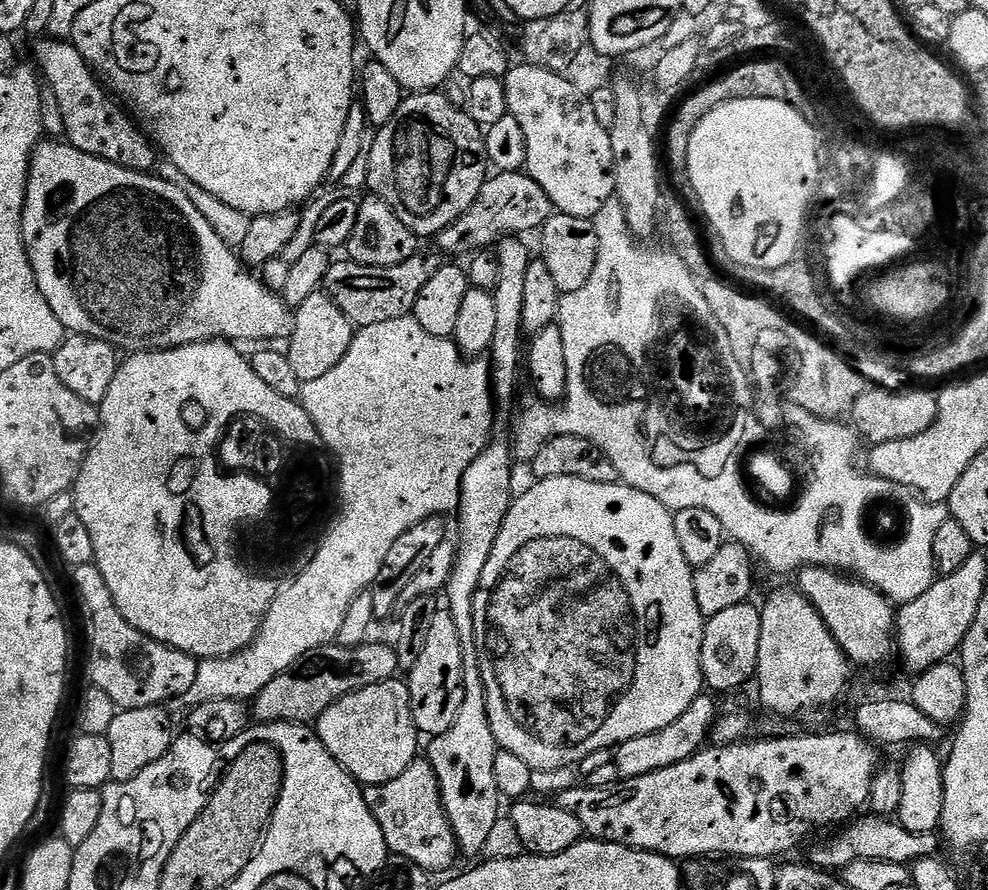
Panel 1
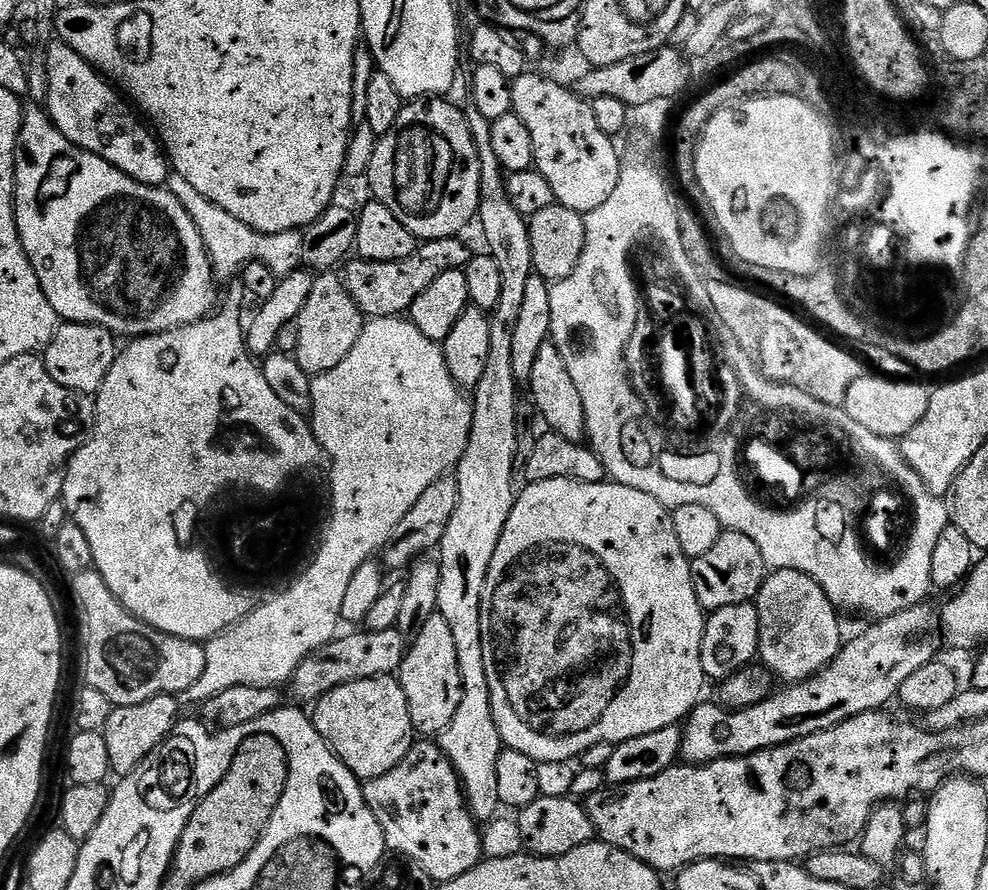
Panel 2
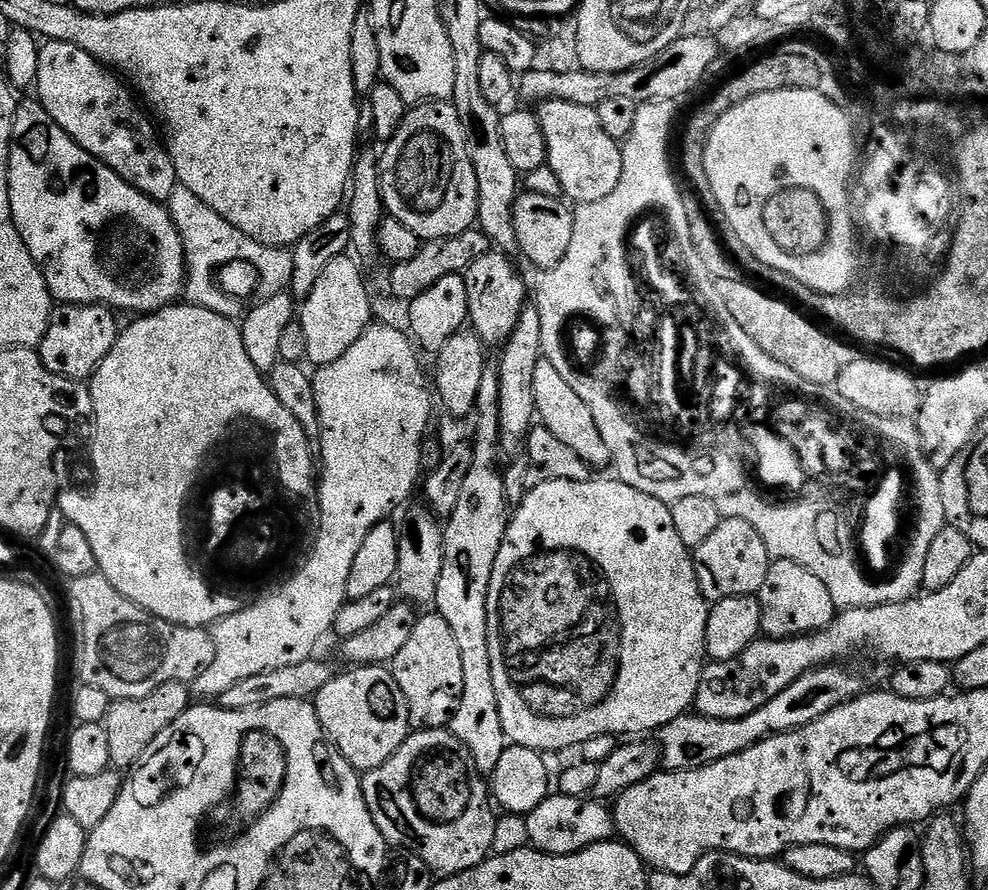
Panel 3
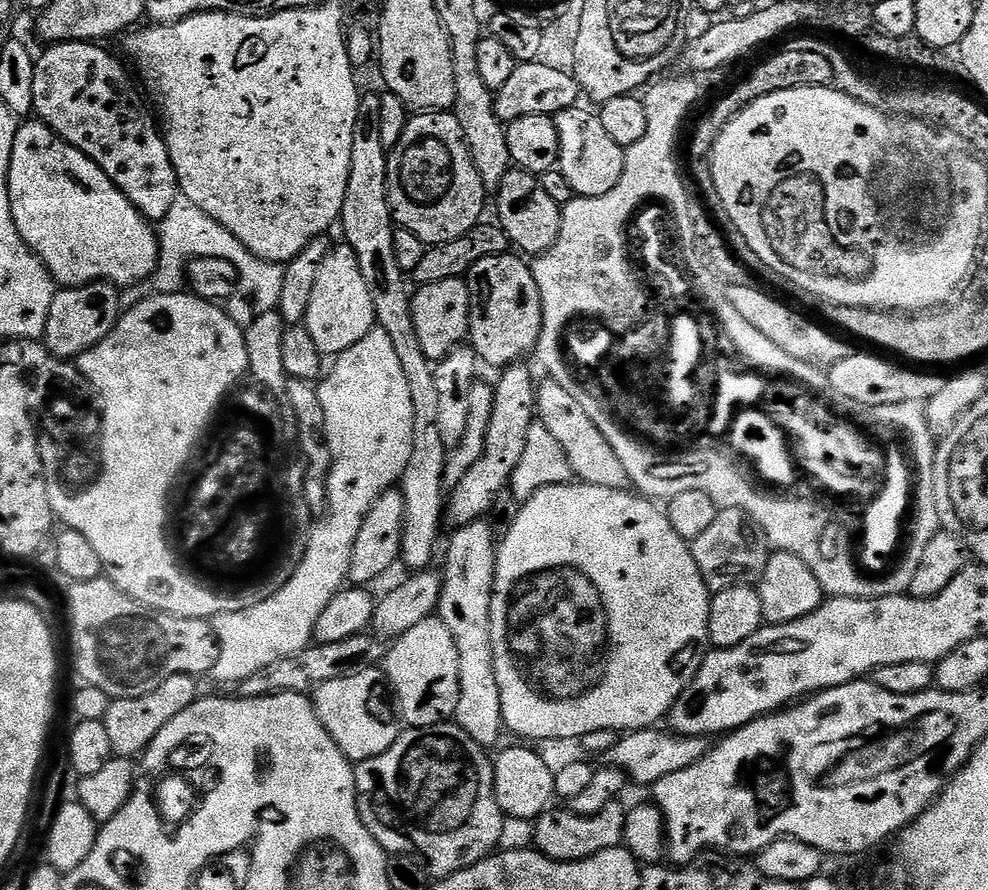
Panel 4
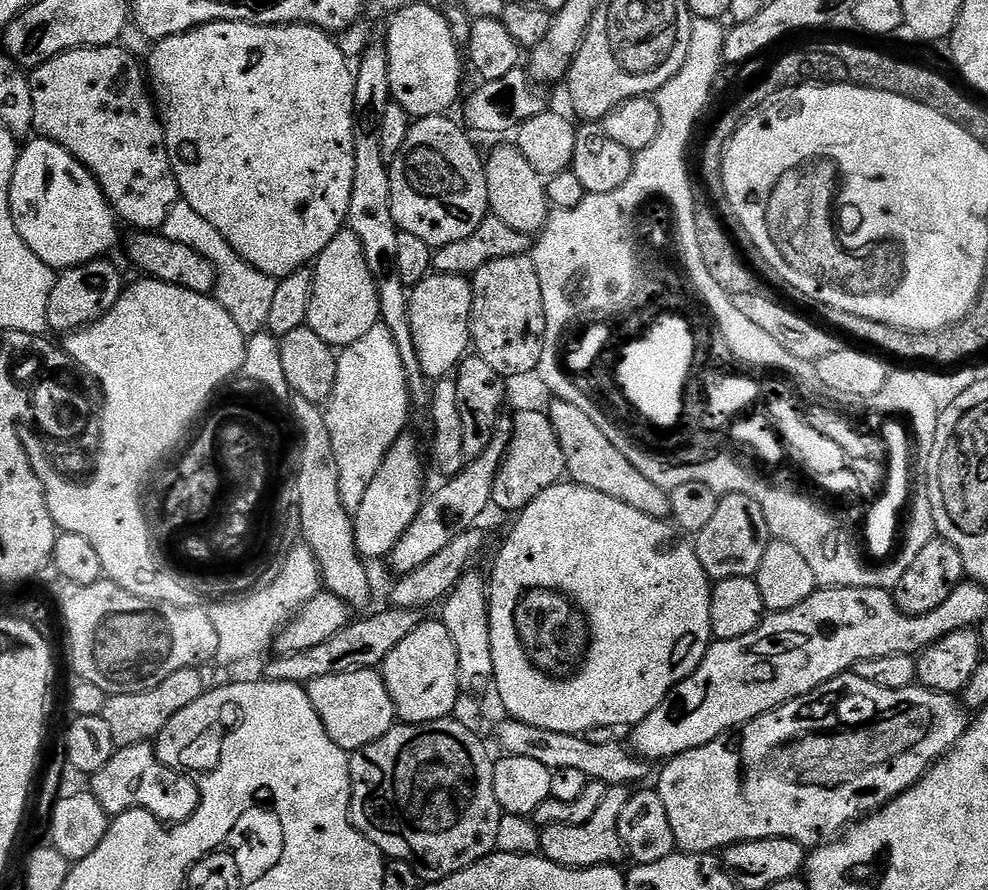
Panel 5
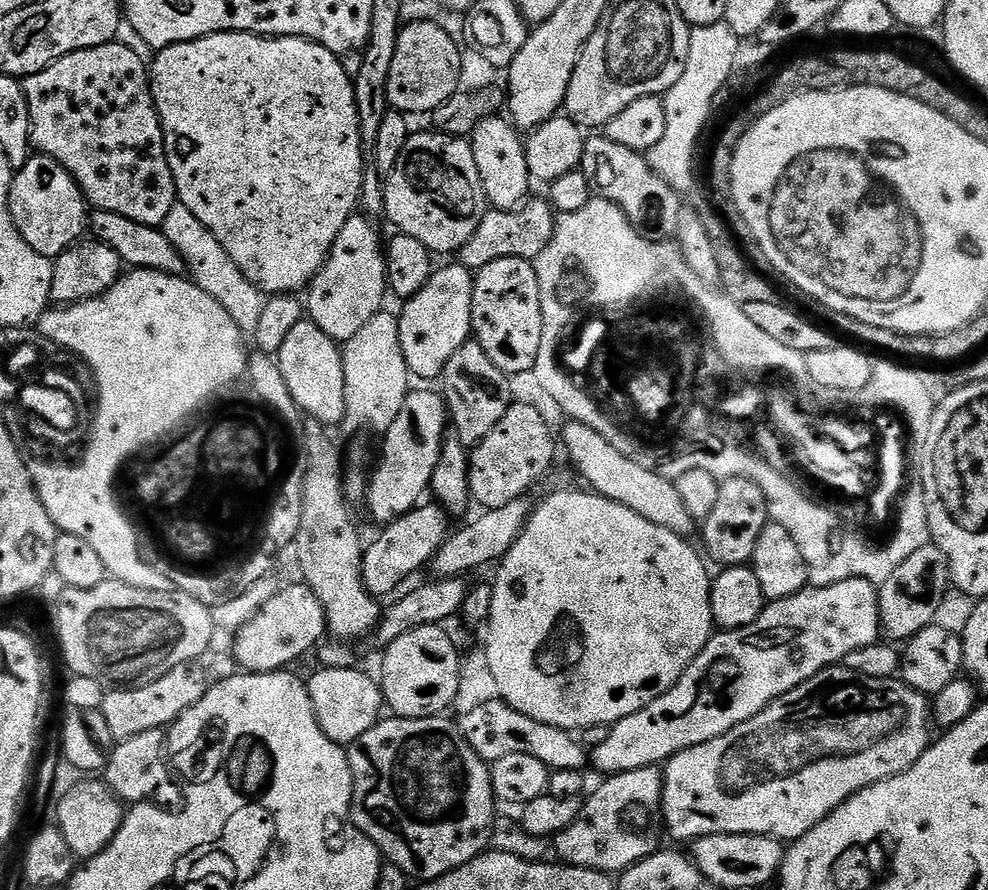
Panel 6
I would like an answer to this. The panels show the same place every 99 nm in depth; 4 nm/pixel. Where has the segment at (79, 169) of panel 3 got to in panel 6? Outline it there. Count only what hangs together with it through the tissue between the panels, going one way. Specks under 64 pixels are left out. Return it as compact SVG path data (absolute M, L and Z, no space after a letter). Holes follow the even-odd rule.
M43 154L29 155L28 160L13 175L8 209L14 226L38 250L38 254L55 258L85 235L90 220L90 208L75 178L54 158Z

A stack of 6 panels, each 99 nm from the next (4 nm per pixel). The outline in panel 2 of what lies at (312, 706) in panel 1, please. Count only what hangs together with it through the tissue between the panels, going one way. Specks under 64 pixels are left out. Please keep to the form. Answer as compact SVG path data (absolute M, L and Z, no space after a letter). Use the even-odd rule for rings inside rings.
M399 628L390 630L356 630L353 636L341 635L330 644L324 644L305 658L292 675L290 689L300 700L315 702L330 690L346 682L358 682L362 678L390 676L399 673L404 653L408 651L409 641L400 633Z

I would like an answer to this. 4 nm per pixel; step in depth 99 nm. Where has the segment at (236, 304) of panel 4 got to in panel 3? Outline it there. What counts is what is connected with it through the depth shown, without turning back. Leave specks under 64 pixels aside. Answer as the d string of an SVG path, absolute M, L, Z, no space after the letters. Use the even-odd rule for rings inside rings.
M177 186L166 201L168 212L172 215L174 226L178 226L178 234L182 238L184 247L184 263L186 265L186 279L184 282L183 299L200 308L219 309L220 303L226 300L224 291L218 283L218 273L224 264L235 260L250 262L260 276L258 289L261 297L273 296L279 292L288 292L294 278L294 258L287 248L271 248L260 242L254 242L238 226L230 226L218 210L210 210L198 194L191 190Z

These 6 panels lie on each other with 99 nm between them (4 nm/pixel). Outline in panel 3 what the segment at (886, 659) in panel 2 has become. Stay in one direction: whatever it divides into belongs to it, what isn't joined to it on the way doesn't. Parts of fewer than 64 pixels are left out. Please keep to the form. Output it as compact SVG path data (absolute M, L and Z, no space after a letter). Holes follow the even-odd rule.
M825 666L802 674L790 687L782 690L782 694L770 698L766 706L758 706L754 714L746 714L733 720L699 714L685 714L674 718L658 730L658 747L663 771L689 772L702 766L710 766L714 762L722 762L722 758L742 754L742 750L766 738L810 726L810 722L822 718L822 714L842 706L847 700L859 696L865 688L866 684L863 684L848 666Z

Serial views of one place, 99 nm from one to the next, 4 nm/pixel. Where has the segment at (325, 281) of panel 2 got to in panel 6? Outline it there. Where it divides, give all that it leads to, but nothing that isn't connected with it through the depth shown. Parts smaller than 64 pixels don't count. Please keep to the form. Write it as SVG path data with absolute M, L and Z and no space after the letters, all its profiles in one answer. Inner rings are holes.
M354 214L342 226L332 244L332 255L306 289L306 316L330 339L346 342L385 307L388 288L386 248L380 244L373 221L364 214Z

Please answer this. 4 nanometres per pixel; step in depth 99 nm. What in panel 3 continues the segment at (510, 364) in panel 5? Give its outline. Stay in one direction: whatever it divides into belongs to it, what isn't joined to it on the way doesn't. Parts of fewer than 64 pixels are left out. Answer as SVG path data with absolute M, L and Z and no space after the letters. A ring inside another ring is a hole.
M493 250L486 253L482 258L478 258L478 262L474 262L474 266L470 266L468 271L463 273L463 278L466 282L466 294L468 295L470 328L485 346L491 346L491 344L503 346L510 338L510 334L514 334L514 326L518 326L518 318L526 307L526 300L524 300L526 282L524 286L523 278L516 273L515 266L508 260L511 259L505 253Z

